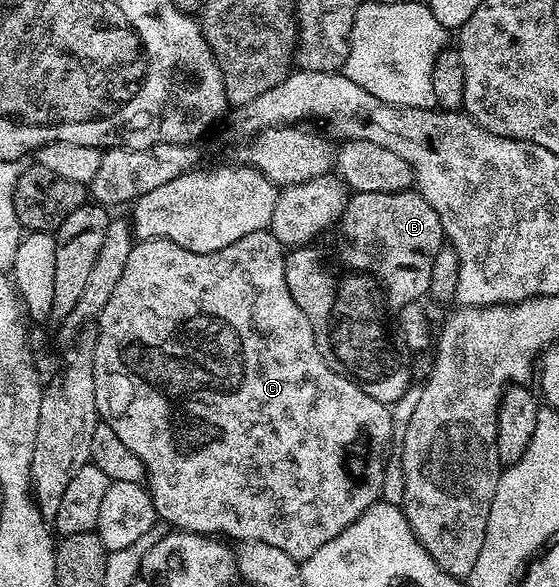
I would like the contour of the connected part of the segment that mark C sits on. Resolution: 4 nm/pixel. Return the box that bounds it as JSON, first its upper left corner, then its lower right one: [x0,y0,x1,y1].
[91,230,392,560]

